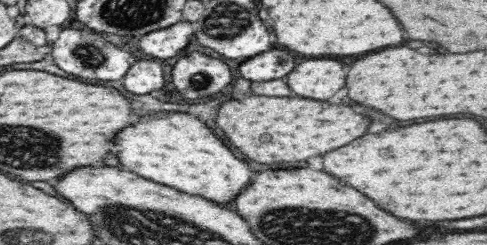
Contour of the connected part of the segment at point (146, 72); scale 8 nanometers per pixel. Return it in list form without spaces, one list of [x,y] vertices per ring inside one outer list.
[[[156,61],[135,62],[123,77],[123,86],[134,95],[144,95],[164,87],[164,71]]]

